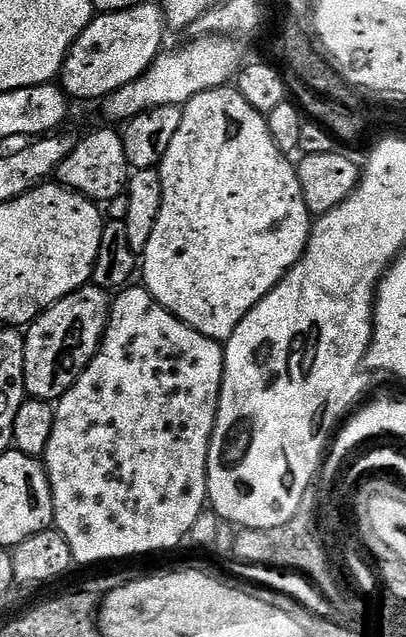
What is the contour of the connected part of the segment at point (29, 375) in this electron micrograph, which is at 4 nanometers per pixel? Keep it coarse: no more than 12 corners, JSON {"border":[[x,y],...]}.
{"border":[[87,286],[25,329],[27,397],[57,402],[102,347],[112,300]]}

